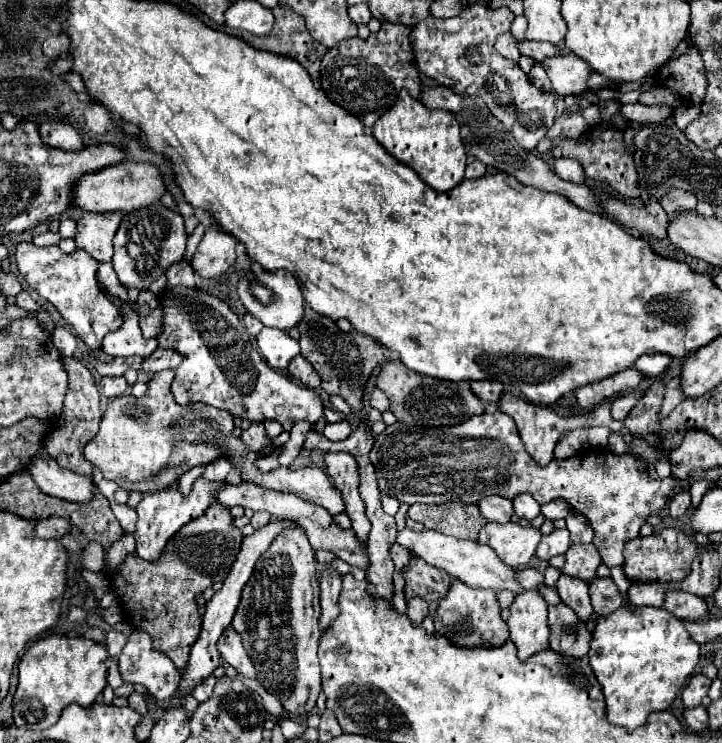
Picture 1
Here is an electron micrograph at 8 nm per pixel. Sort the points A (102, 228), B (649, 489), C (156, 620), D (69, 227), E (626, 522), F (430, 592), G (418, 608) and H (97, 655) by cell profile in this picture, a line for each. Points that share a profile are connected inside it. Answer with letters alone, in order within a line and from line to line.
A
B E
C
D
F
G
H

